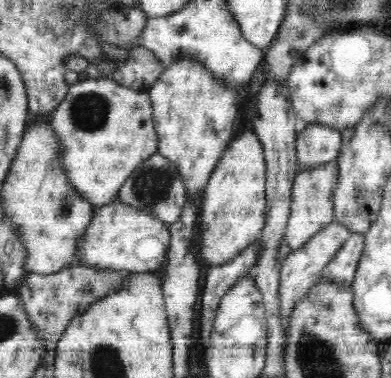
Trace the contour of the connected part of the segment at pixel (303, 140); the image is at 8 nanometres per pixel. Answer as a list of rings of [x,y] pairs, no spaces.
[[[320,124],[307,125],[301,133],[295,135],[297,170],[321,167],[336,160],[340,153],[340,145],[339,129]]]

